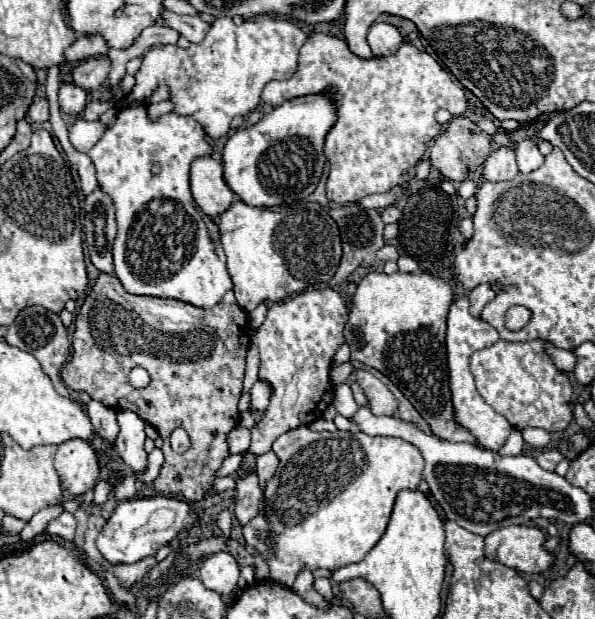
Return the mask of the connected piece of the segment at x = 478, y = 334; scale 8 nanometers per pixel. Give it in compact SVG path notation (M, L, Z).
M459 296L451 304L449 318L447 318L447 364L449 364L449 384L451 384L453 406L455 406L455 418L461 426L465 426L477 438L479 446L483 446L487 450L499 450L505 444L505 440L513 428L501 414L497 414L481 398L481 394L477 394L475 378L469 370L469 356L475 350L495 344L497 340L499 340L499 334L493 326L489 326L487 322L481 322L479 318L473 318L469 314L469 298L467 296Z

